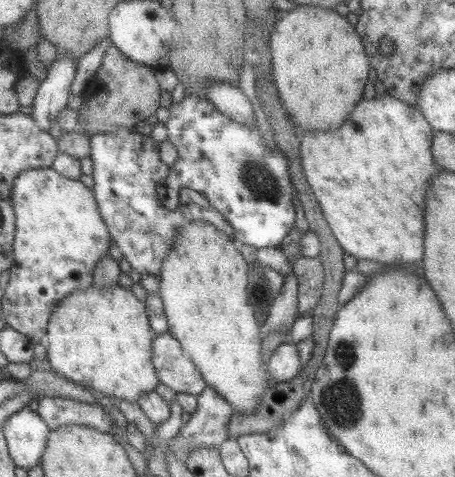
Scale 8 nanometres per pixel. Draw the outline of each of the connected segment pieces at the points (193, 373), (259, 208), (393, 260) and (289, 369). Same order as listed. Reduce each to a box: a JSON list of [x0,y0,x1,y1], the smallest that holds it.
[[151,332,207,396],[164,95,295,249],[299,93,439,267],[266,343,300,382]]

